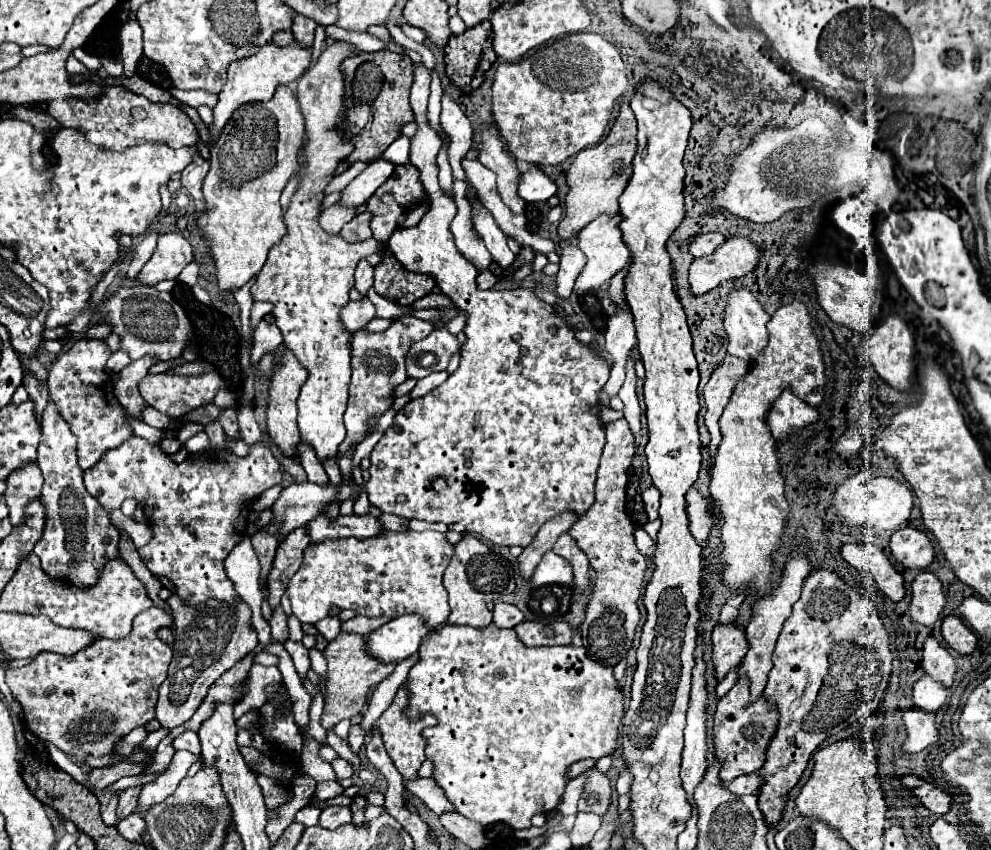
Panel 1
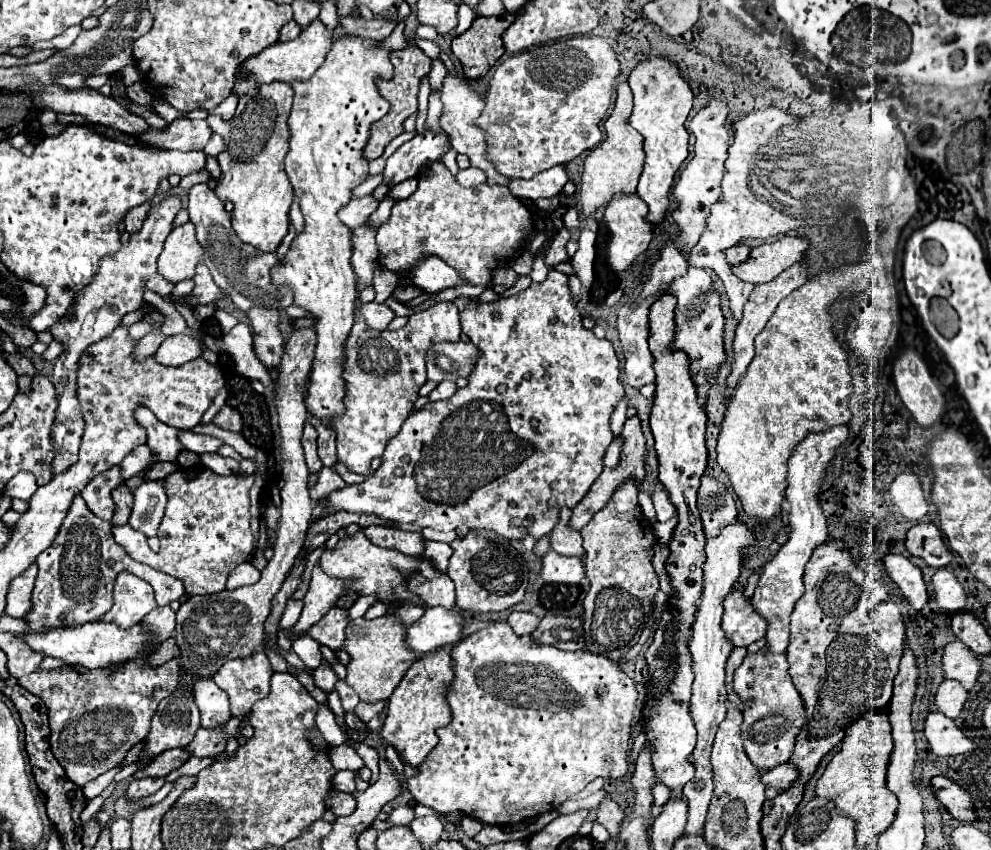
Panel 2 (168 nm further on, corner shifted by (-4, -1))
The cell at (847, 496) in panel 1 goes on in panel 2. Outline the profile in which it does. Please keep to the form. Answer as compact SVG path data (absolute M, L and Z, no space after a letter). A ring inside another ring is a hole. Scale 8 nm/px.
M898 474L890 486L890 496L900 514L908 520L920 520L928 512L928 498L916 474Z

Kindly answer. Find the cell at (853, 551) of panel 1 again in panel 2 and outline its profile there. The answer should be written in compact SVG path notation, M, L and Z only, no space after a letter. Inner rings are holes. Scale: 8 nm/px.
M888 554L884 558L888 576L900 586L908 602L920 612L928 604L928 588L922 578L922 570L902 554Z

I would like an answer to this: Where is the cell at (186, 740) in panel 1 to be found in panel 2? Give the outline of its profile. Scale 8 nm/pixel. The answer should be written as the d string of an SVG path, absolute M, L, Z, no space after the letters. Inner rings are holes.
M230 718L226 722L226 726L218 726L218 728L200 728L192 740L192 744L188 744L186 750L190 750L196 756L216 756L222 754L226 748L226 742L230 738L234 738L238 734L238 728L242 724L244 718Z

